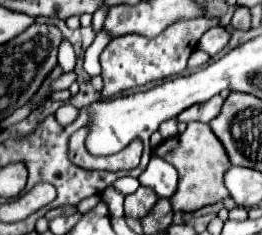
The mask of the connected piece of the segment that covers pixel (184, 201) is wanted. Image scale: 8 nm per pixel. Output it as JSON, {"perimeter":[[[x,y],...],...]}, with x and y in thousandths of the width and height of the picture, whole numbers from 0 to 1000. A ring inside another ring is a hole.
{"perimeter":[[[721,519],[714,553],[698,570],[676,570],[653,587],[653,647],[630,664],[630,681],[668,706],[683,732],[683,774],[668,826],[645,843],[660,902],[706,902],[729,911],[775,877],[851,860],[874,843],[874,817],[859,800],[859,732],[882,715],[882,681],[859,647],[859,621],[844,596],[813,570],[805,536],[782,519]]]}

